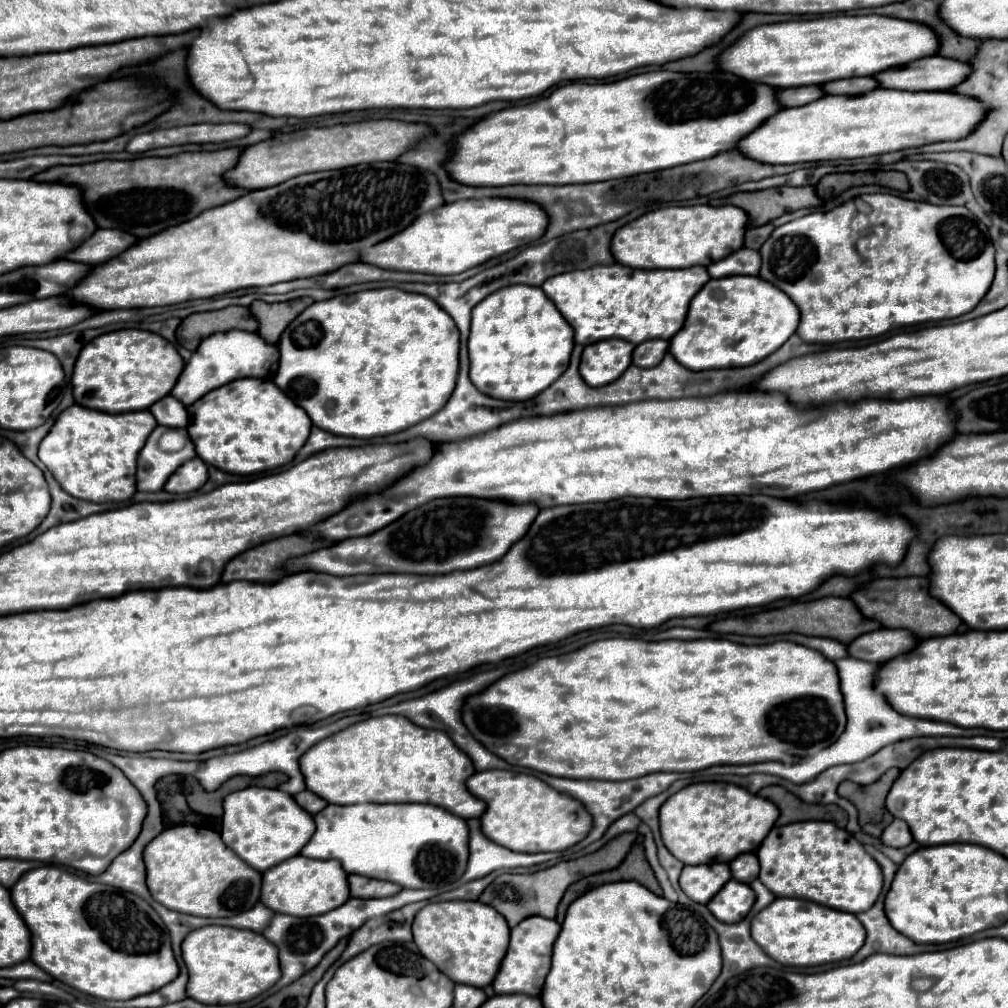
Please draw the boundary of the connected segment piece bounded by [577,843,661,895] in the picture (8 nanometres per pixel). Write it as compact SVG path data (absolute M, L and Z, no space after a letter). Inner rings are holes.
M635 843L633 849L629 851L629 855L625 857L625 861L611 869L611 871L605 871L605 873L597 873L597 875L589 875L581 881L577 881L577 893L585 893L593 887L599 887L603 883L613 883L613 881L619 881L621 877L629 879L629 881L637 881L641 883L643 887L647 887L649 891L653 891L655 895L661 895L661 889L659 889L659 883L655 879L655 873L651 869L651 865L647 863L645 859L645 851L643 851L643 845L641 843Z

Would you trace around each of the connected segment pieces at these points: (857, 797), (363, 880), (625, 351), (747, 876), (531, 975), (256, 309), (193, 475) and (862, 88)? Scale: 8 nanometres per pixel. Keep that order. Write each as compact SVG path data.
M889 769L873 785L857 785L853 781L843 781L839 785L839 795L849 799L859 809L861 829L871 837L879 837L883 829L895 819L885 807L885 797L897 777L899 769Z
M349 875L349 887L351 887L351 897L389 897L401 891L397 883L391 881L381 881L381 879L369 879L361 875Z
M605 339L587 345L581 355L579 373L591 387L603 387L613 383L631 365L631 353L635 345L623 339Z
M743 853L743 855L735 857L729 863L729 867L731 867L733 879L741 881L741 883L751 883L759 875L759 861L757 861L755 853Z
M527 917L515 929L511 929L511 943L509 943L507 955L503 957L501 969L493 981L495 993L497 995L523 993L529 997L539 997L545 977L549 973L551 951L553 951L553 943L555 943L559 931L561 931L559 923L545 919L545 917Z
M301 297L301 299L293 299L287 303L265 303L265 301L255 301L251 303L251 313L255 317L259 317L259 335L275 345L279 341L279 335L285 331L285 327L301 313L305 311L309 305L313 305L315 301L311 297Z
M195 457L185 465L181 465L181 469L173 473L173 477L169 477L169 481L165 483L165 491L185 495L199 491L205 485L205 481L207 481L207 465L199 457Z
M853 77L853 79L841 79L831 81L829 85L823 85L827 95L863 95L879 87L879 81L875 77Z

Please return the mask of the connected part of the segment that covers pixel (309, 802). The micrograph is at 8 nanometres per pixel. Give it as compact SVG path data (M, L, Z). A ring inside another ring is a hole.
M303 791L303 793L295 795L295 801L297 801L305 811L309 811L311 815L319 813L319 811L327 805L325 799L321 799L319 795L315 795L315 793L311 793L311 791Z

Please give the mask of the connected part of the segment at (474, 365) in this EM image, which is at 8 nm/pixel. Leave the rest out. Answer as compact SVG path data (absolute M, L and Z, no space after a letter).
M511 285L491 293L473 309L469 375L473 385L489 397L525 401L539 395L569 367L571 351L573 329L565 325L565 319L541 287Z

